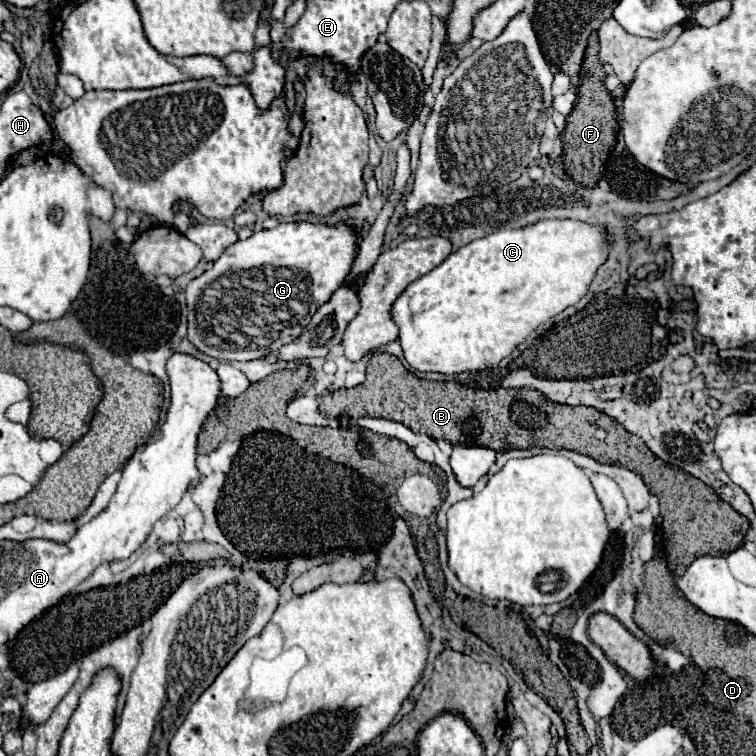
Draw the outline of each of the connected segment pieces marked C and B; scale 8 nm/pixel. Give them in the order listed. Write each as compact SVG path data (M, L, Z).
M540 220L532 226L526 228L518 228L518 230L498 230L490 236L478 238L454 252L450 252L450 256L436 266L434 270L430 270L428 274L420 276L418 280L414 280L392 304L390 308L390 316L392 322L396 322L400 334L398 334L398 342L402 346L404 358L406 362L416 370L416 372L438 372L438 374L460 374L460 372L480 372L484 370L488 364L498 364L500 360L508 358L512 354L512 350L524 342L524 338L536 330L540 324L548 322L550 318L554 318L556 314L560 314L566 306L576 304L588 290L598 266L606 260L608 256L608 246L604 244L604 236L600 234L600 226L588 226L584 222L578 220Z
M374 352L366 370L366 382L332 392L326 398L326 406L330 406L330 414L334 412L334 416L344 410L350 418L392 418L412 432L428 434L434 440L448 440L450 444L464 442L466 446L484 446L490 450L534 446L564 448L590 456L596 462L620 464L640 474L648 490L660 500L662 532L668 544L668 568L674 576L682 576L690 562L704 554L726 556L736 550L742 546L750 526L748 520L722 502L710 486L656 458L638 436L624 430L614 418L588 406L554 406L536 390L472 390L458 382L430 382L408 372L396 356Z

